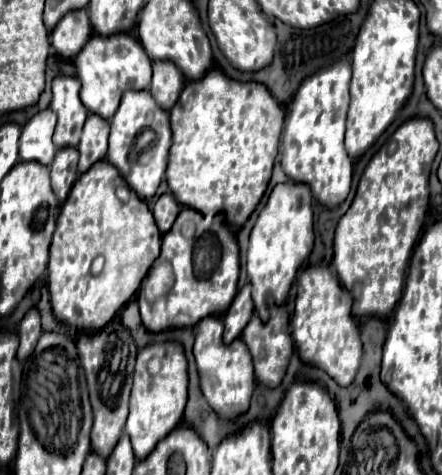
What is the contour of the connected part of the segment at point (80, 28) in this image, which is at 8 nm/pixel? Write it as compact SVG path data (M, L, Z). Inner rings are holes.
M87 8L67 12L51 32L51 46L63 58L73 58L79 54L83 44L91 36L91 20Z

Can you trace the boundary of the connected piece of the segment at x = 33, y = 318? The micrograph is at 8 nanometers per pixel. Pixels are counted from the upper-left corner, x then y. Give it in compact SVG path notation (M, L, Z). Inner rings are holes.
M31 308L25 318L19 324L19 350L17 350L17 358L23 362L35 348L37 340L41 336L41 314L37 308Z

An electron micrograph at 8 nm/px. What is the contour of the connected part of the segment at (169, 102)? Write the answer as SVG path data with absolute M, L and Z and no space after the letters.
M153 64L153 78L151 78L151 94L155 102L163 110L171 110L183 90L183 76L179 76L179 68L175 64Z

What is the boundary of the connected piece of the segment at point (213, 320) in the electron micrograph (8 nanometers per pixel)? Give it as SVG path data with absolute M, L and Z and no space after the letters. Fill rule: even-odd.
M205 316L197 324L193 352L201 378L201 392L207 404L221 418L233 418L245 412L255 386L255 374L251 372L251 352L247 352L247 344L243 344L241 338L235 338L231 344L223 344L223 320L219 316Z

